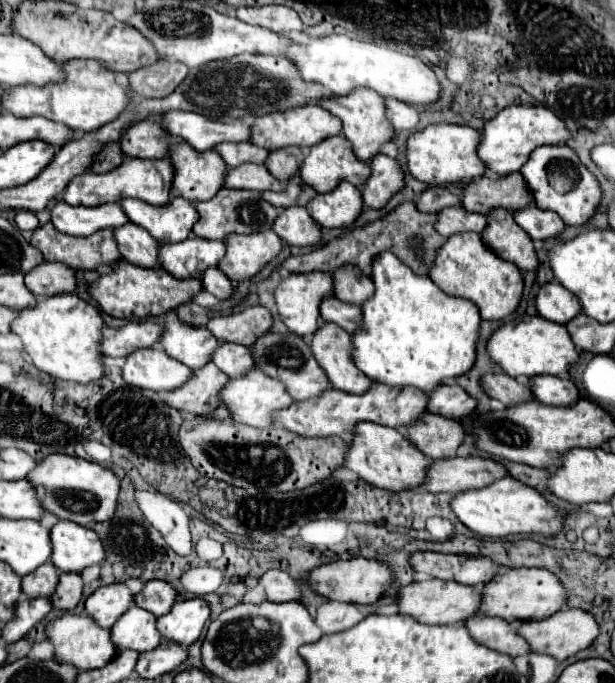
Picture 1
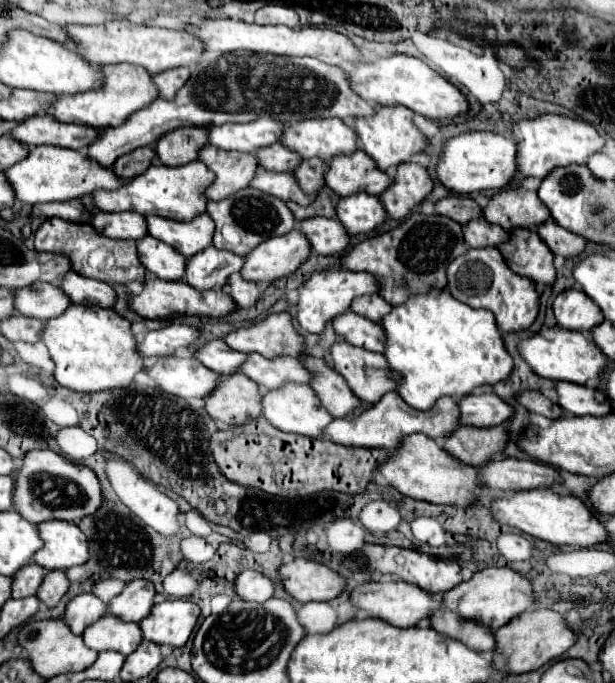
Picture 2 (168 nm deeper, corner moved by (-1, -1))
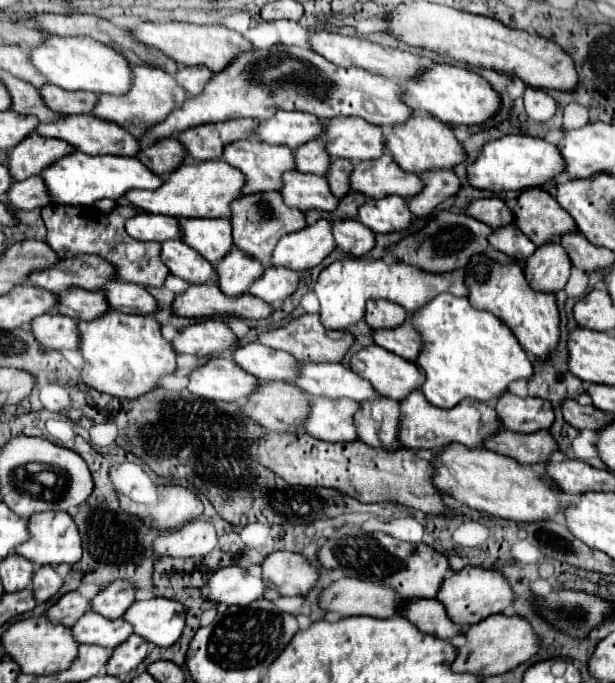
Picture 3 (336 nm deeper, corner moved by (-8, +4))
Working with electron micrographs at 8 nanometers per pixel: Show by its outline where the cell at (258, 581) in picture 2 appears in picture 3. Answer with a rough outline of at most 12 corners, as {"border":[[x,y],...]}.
{"border":[[242,566],[208,580],[208,598],[246,606],[264,596],[266,584]]}

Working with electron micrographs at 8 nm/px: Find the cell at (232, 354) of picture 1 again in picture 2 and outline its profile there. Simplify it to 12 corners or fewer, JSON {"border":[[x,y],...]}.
{"border":[[253,353],[241,371],[265,389],[311,383],[313,373],[293,357]]}

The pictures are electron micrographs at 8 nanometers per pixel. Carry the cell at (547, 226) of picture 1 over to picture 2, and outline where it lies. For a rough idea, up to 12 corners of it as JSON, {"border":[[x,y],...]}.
{"border":[[555,221],[537,233],[555,255],[579,257],[587,243]]}

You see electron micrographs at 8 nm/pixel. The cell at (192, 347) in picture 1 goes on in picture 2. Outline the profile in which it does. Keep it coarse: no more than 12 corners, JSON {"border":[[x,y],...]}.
{"border":[[211,341],[197,359],[219,375],[241,371],[247,355]]}

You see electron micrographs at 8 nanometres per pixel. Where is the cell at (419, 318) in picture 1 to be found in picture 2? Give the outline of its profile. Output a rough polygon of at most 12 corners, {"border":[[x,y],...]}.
{"border":[[447,291],[381,325],[397,391],[429,411],[505,381],[495,315]]}

